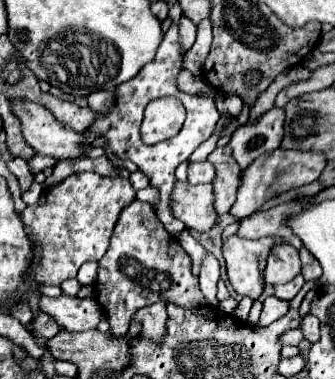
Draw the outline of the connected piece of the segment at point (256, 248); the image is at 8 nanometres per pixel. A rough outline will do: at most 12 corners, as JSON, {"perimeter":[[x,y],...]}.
{"perimeter":[[273,237],[223,243],[235,293],[257,299]]}

